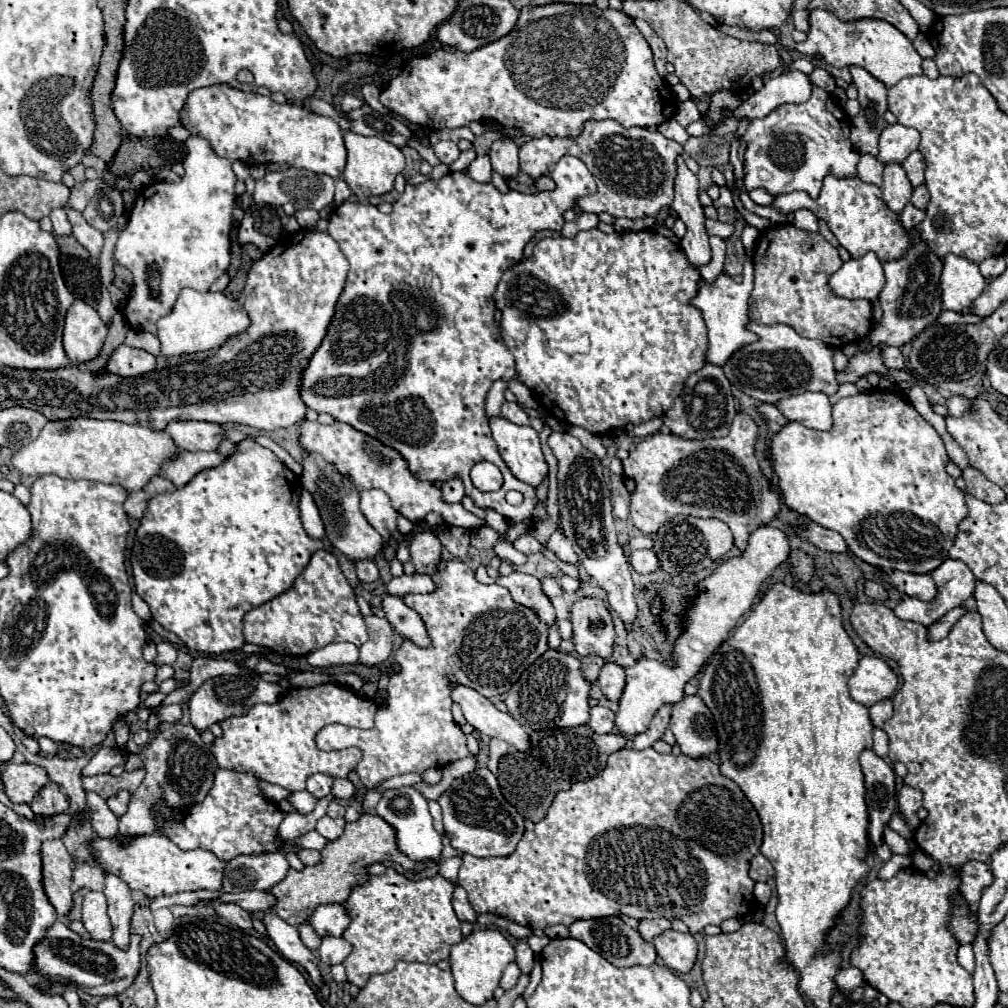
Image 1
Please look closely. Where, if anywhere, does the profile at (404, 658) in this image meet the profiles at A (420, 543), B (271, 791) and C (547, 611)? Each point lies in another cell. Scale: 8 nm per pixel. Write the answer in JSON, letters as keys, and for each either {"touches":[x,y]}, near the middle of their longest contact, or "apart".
{"A":{"touches":[437,569]},"B":"apart","C":{"touches":[513,599]}}

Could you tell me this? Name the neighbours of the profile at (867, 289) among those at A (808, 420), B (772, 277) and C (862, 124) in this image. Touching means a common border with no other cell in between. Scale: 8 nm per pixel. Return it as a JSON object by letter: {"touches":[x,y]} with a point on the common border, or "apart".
{"A":"apart","B":{"touches":[841,295]},"C":"apart"}

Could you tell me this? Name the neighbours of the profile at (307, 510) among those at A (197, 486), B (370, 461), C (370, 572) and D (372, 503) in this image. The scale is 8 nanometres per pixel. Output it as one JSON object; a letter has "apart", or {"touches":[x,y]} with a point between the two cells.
{"A":{"touches":[301,521]},"B":"apart","C":"apart","D":"apart"}

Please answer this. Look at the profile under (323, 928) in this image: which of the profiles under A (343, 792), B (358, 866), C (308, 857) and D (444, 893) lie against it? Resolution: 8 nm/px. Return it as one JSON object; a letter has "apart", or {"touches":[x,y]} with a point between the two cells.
{"A":"apart","B":{"touches":[321,905]},"C":"apart","D":{"touches":[348,917]}}

